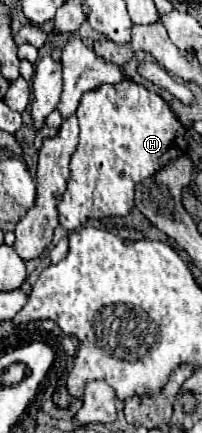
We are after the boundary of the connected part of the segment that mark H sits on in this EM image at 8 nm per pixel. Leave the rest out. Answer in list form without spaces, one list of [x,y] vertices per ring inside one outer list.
[[[128,77],[118,85],[102,85],[98,91],[88,91],[80,101],[76,117],[80,121],[80,143],[70,161],[72,177],[68,191],[58,205],[58,221],[66,231],[78,229],[90,217],[102,219],[126,215],[134,205],[134,185],[186,151],[186,129],[174,117],[164,99],[146,87],[136,85]]]

